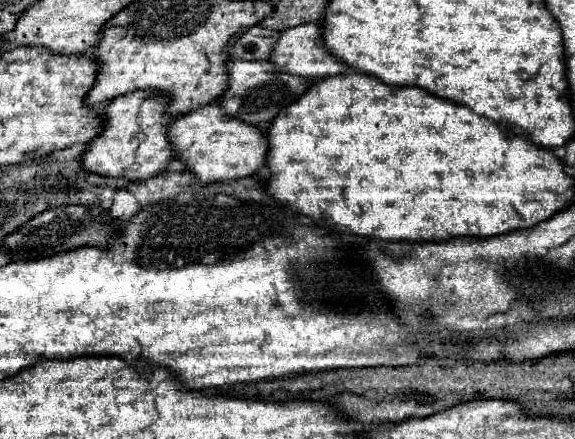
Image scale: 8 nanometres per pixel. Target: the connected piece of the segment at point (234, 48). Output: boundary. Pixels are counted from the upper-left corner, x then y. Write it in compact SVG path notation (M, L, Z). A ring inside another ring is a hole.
M262 26L250 28L236 42L230 44L230 56L242 60L266 60L276 46L280 32L266 30Z

